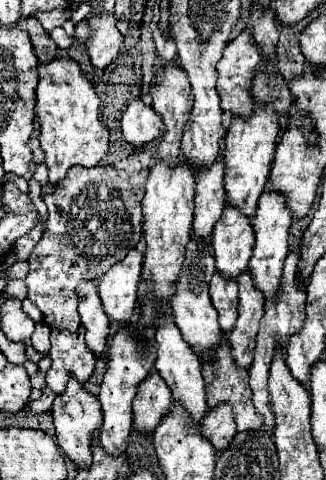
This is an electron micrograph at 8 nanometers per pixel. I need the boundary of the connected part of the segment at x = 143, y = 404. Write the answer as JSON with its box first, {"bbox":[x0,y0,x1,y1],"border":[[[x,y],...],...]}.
{"bbox":[132,373,170,433],"border":[[[150,373],[142,383],[138,383],[136,397],[132,401],[136,429],[140,433],[154,433],[156,425],[166,415],[170,403],[170,387],[158,373]]]}

